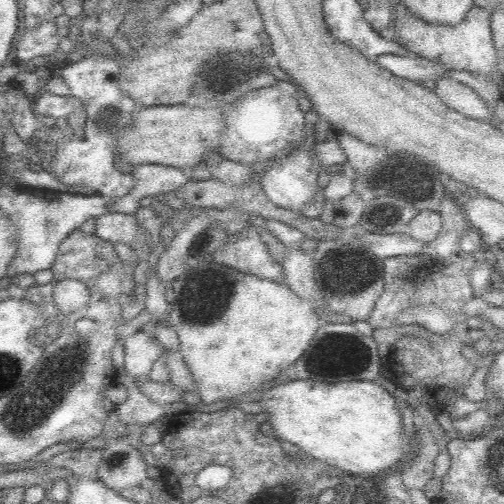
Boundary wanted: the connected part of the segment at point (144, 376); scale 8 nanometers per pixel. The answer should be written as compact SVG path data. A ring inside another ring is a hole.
M140 330L134 336L130 336L128 340L124 340L126 376L132 378L134 382L146 382L150 378L152 366L162 356L162 350L164 350L164 346L158 340L150 338L144 330Z

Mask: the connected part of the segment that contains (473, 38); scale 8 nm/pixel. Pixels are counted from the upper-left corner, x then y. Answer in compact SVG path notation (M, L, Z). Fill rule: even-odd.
M398 2L398 14L394 18L394 38L398 44L402 44L408 54L416 54L428 60L440 60L448 70L464 70L472 74L486 74L490 76L498 86L502 80L498 78L498 52L494 48L494 36L492 36L492 12L482 10L478 6L472 6L466 18L458 22L456 26L442 26L442 24L430 24L422 18L416 18L402 2Z

